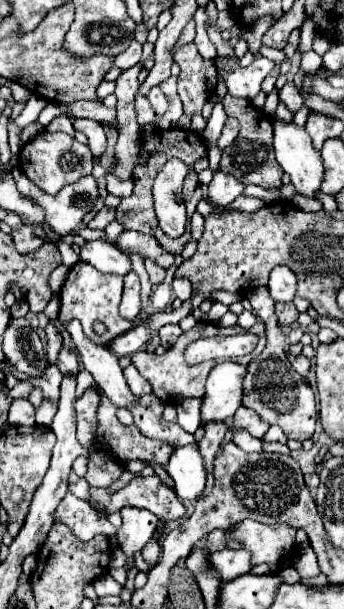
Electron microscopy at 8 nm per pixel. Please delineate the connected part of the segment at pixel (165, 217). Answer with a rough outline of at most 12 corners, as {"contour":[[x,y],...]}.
{"contour":[[169,159],[153,185],[153,207],[169,237],[185,231],[182,200],[189,169],[203,171],[207,159],[187,167]]}

